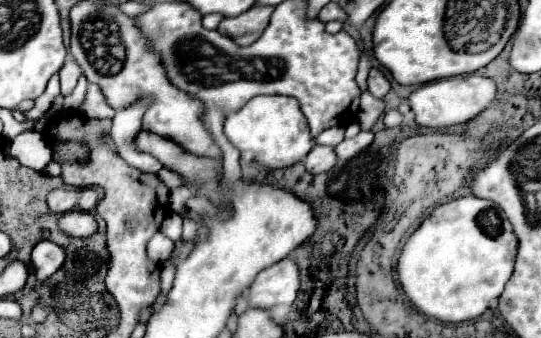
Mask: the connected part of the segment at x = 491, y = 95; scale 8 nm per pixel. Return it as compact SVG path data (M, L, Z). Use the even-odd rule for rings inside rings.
M472 73L472 75L438 79L428 85L422 85L410 93L408 103L416 115L418 125L430 127L430 129L448 129L452 125L460 125L460 123L470 121L480 111L490 107L494 99L496 99L496 83L488 77L480 77L480 75Z

